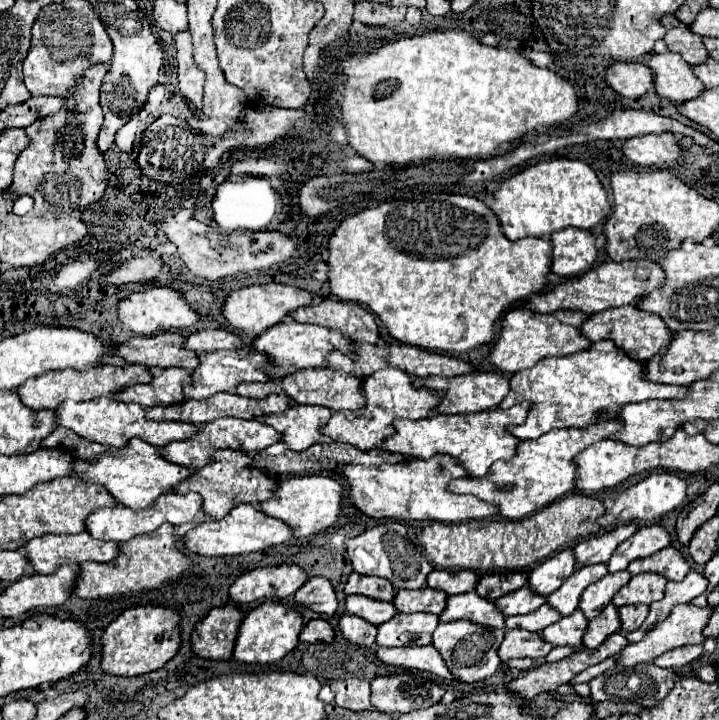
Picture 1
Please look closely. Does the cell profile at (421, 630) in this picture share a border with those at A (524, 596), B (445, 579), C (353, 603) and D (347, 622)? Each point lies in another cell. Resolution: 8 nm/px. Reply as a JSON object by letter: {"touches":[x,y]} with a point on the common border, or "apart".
{"A":"apart","B":"apart","C":{"touches":[387,620]},"D":{"touches":[375,636]}}

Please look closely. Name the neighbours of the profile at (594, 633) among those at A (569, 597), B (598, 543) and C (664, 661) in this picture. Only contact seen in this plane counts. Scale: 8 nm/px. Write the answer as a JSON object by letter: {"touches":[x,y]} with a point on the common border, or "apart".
{"A":"apart","B":"apart","C":"apart"}

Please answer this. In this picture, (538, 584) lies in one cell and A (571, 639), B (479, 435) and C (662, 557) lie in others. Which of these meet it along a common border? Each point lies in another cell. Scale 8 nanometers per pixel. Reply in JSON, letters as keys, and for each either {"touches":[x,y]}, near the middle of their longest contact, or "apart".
{"A":"apart","B":"apart","C":"apart"}

